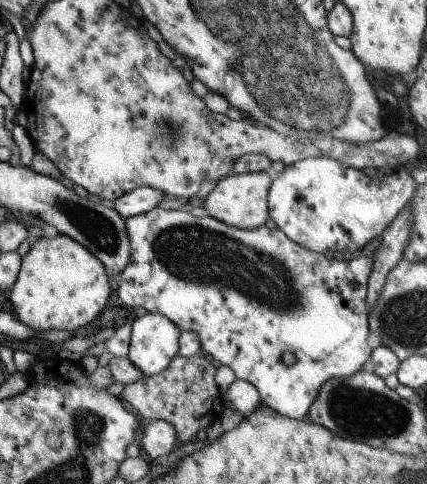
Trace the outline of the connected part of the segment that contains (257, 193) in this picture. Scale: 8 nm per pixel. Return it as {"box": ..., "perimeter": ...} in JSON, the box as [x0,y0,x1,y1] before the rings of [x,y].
{"box":[201,171,274,229],"perimeter":[[[271,171],[228,175],[220,179],[218,185],[201,203],[209,216],[233,228],[256,229],[263,227],[269,218],[268,196],[274,174]]]}

